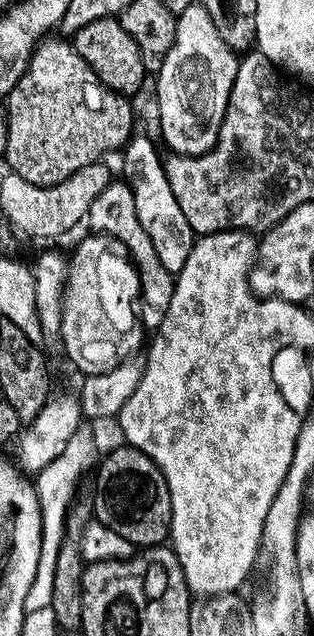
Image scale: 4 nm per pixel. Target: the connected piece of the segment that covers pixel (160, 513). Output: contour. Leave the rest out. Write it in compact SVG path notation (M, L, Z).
M128 443L122 446L111 450L106 457L104 454L96 466L97 482L91 486L94 518L135 547L165 545L171 527L171 495L165 477L143 451Z

